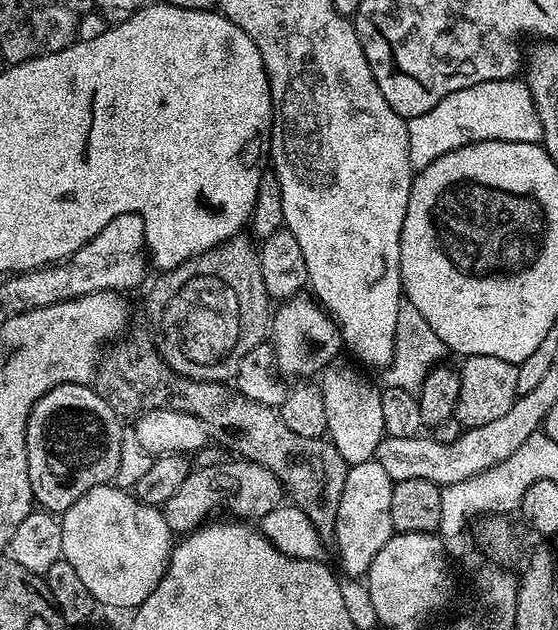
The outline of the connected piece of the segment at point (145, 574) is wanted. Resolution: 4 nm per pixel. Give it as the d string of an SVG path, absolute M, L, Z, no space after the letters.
M114 484L91 488L71 508L60 515L62 526L61 557L75 568L75 573L83 580L83 585L90 590L94 603L110 606L113 610L132 612L155 592L159 580L169 566L169 556L173 553L175 535L167 524L164 513L158 507L149 506L128 489L121 489Z

